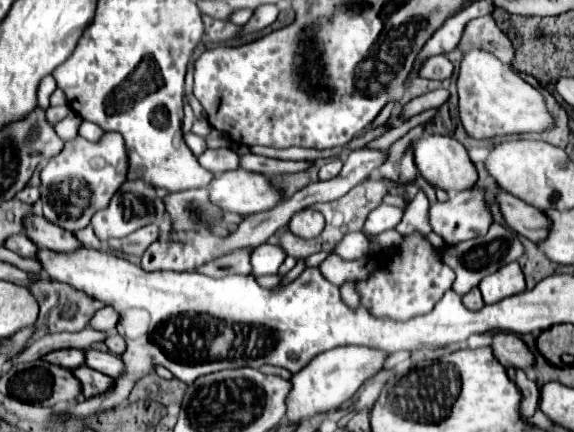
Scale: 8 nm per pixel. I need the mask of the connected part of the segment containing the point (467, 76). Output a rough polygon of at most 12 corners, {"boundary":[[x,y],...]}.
{"boundary":[[488,51],[458,75],[460,121],[474,139],[544,133],[544,95]]}

